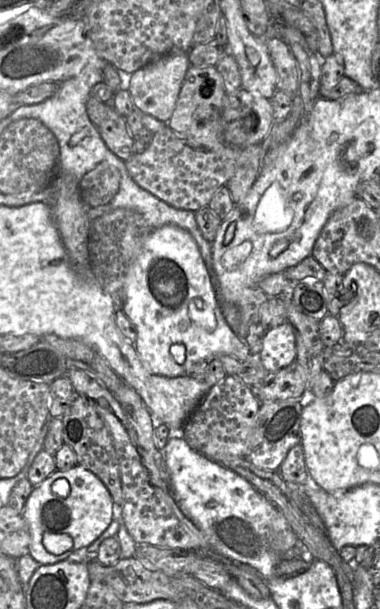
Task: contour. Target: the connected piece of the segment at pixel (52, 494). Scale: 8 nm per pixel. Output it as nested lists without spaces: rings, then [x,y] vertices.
[[[77,464],[66,471],[56,470],[34,487],[22,512],[31,537],[28,553],[44,565],[66,560],[76,551],[87,549],[112,522],[113,507],[108,488],[83,465]]]

